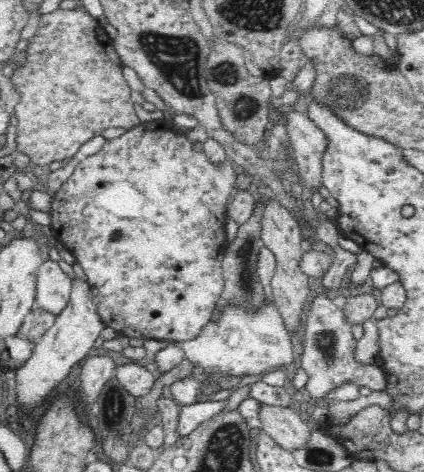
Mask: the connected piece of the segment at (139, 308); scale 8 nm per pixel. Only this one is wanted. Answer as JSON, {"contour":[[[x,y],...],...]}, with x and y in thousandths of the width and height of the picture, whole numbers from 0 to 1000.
{"contour":[[[389,250],[335,258],[285,288],[250,297],[226,326],[184,343],[170,371],[120,422],[118,477],[134,511],[146,515],[151,525],[167,534],[179,544],[179,553],[189,557],[222,617],[219,636],[229,661],[250,691],[271,697],[283,712],[342,720],[373,718],[373,722],[403,722],[406,727],[453,722],[476,706],[476,697],[495,684],[512,638],[528,617],[524,530],[538,511],[533,451],[540,424],[557,405],[557,383],[561,383],[561,367],[547,339],[535,335],[519,350],[505,350],[481,322],[453,316],[448,294],[434,275],[415,267],[406,254]]]}

